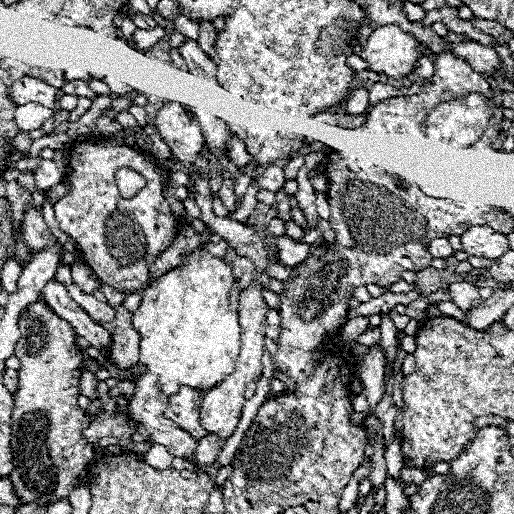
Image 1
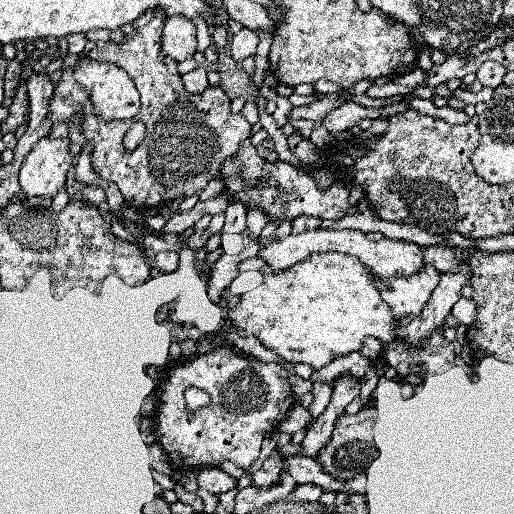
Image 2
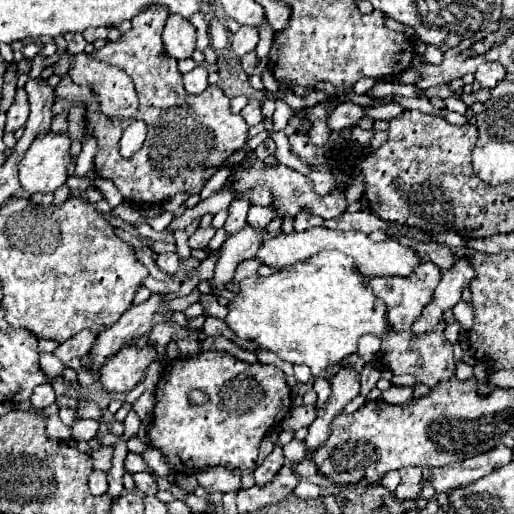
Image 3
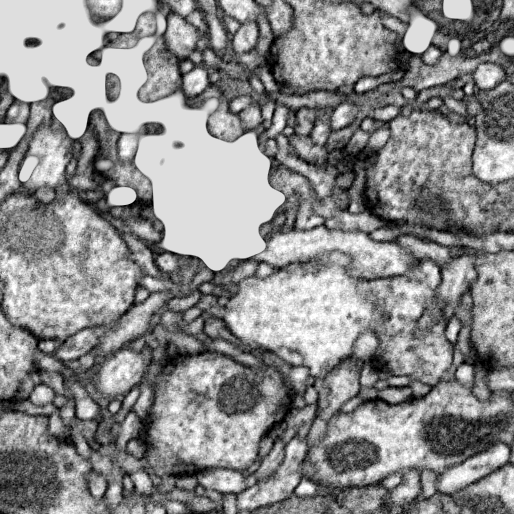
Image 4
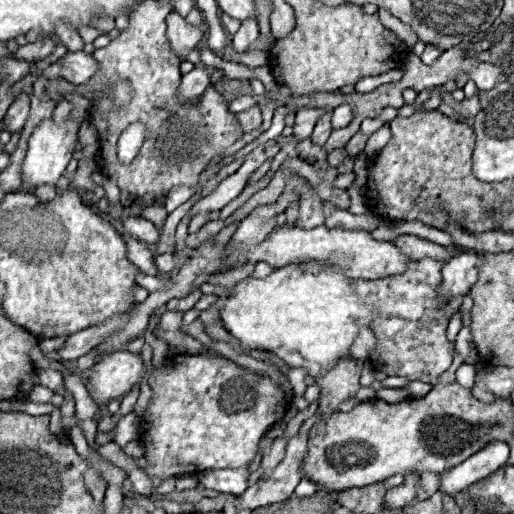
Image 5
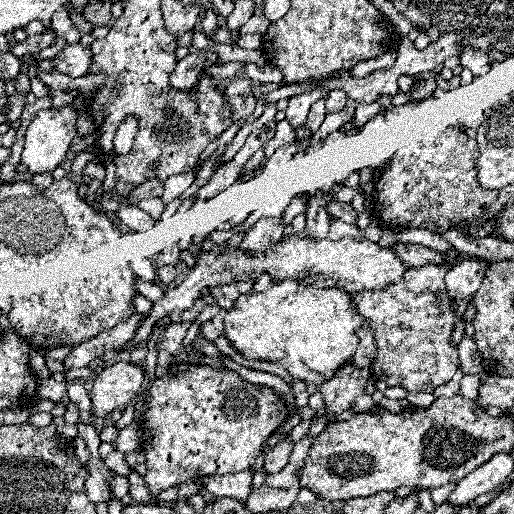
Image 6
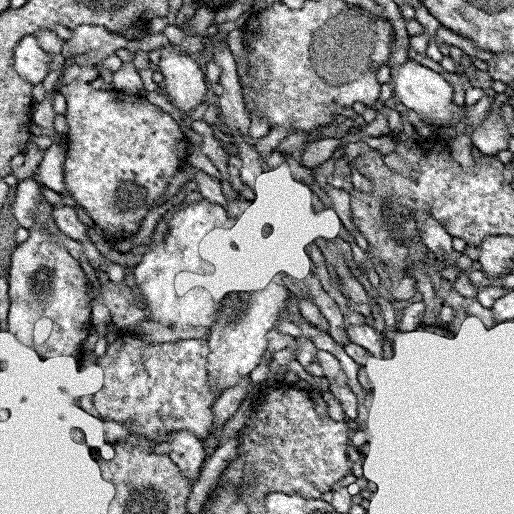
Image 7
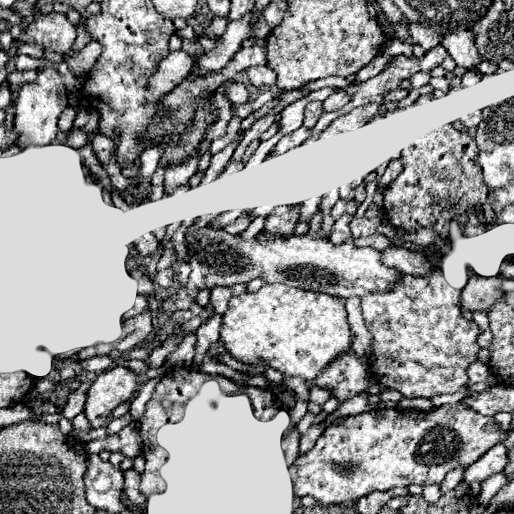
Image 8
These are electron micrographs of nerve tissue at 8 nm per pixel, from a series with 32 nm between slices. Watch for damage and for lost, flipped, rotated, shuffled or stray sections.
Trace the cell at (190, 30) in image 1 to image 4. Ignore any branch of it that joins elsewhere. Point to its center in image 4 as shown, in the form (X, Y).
(46, 363)

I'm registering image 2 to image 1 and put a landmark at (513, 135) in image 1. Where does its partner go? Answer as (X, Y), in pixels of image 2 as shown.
(109, 35)

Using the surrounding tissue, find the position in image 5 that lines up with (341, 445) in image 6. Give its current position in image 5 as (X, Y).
(338, 436)

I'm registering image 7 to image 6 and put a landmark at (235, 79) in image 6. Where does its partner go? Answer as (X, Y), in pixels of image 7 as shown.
(416, 287)

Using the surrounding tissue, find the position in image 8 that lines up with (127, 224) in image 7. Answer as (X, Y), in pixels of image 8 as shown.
(267, 400)

